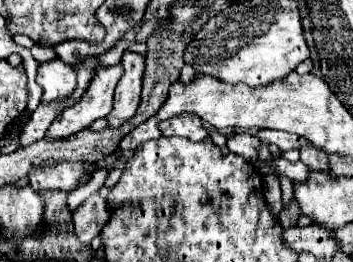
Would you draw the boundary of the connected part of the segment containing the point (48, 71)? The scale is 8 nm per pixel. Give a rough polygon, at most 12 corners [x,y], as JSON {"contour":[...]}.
{"contour":[[60,59],[40,63],[42,103],[68,99],[76,73]]}

